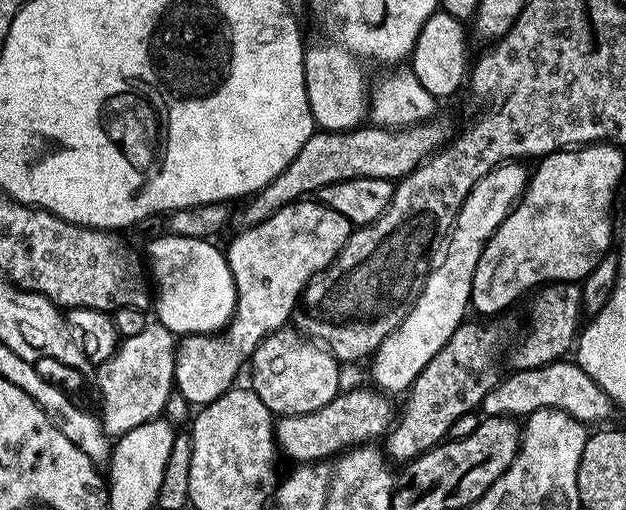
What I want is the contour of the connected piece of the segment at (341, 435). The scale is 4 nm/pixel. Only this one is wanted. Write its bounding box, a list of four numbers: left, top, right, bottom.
[274,388,394,463]

